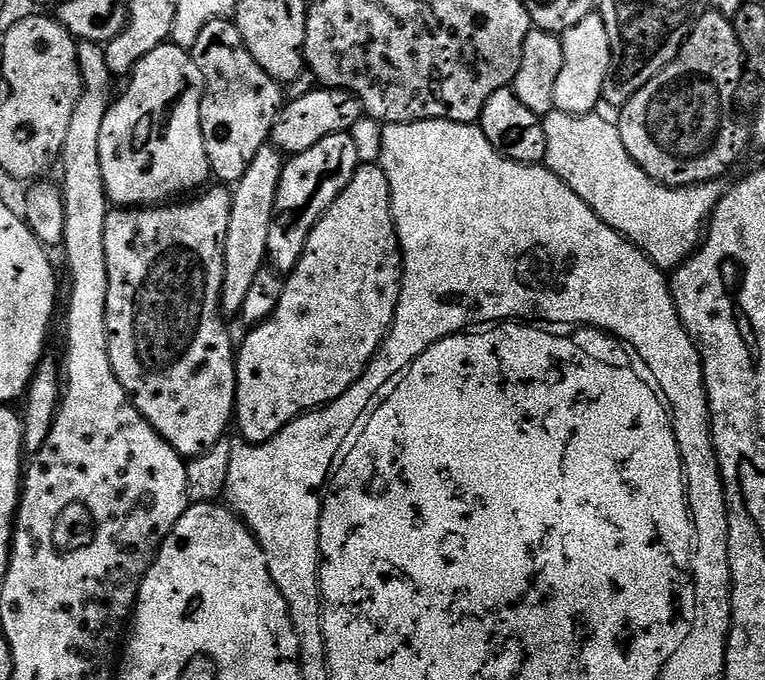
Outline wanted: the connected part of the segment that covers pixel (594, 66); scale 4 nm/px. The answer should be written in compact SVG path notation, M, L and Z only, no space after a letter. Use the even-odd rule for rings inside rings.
M598 14L582 18L578 26L563 33L564 61L562 74L558 74L558 86L554 86L554 102L559 111L571 116L587 116L601 107L604 79L612 70L610 34L606 34L604 20Z

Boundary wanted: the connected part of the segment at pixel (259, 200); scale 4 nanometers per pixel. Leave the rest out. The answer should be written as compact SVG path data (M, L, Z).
M265 146L258 150L258 154L254 154L254 162L250 162L246 174L242 174L242 178L234 186L230 226L226 230L224 243L224 273L220 295L220 310L225 317L235 317L242 310L242 302L246 302L254 278L258 278L258 274L266 266L270 222L285 163L285 153L275 146Z

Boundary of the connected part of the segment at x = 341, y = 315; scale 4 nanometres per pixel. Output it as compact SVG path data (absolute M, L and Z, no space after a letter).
M379 163L361 164L356 169L354 178L342 190L340 197L324 212L324 217L314 226L310 238L306 242L306 250L293 272L287 273L284 289L282 290L282 302L278 302L278 310L261 324L255 325L249 331L244 343L239 345L236 353L236 410L234 413L235 427L240 427L240 432L249 444L264 444L270 438L284 429L291 420L303 416L305 412L323 408L332 400L337 400L354 382L358 382L360 375L368 368L368 363L376 356L380 349L380 343L388 336L392 328L394 314L400 297L400 287L404 281L404 253L400 251L400 239L396 233L396 220L392 217L392 191L390 182L386 182L386 174L380 169Z

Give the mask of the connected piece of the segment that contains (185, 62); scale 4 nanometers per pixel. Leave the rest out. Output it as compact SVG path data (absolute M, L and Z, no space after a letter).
M171 42L150 50L150 54L138 62L127 84L128 89L121 96L119 93L106 114L106 122L102 122L102 138L98 138L98 154L102 154L102 178L109 201L125 208L160 206L173 198L203 189L210 180L206 142L202 138L200 121L204 79L191 51Z

